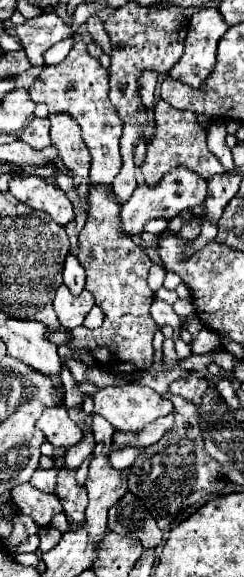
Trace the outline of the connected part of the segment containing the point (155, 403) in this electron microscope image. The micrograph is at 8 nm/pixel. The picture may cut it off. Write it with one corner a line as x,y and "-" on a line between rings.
135,384
101,388
93,394
93,402
95,402
95,412
101,414
105,420
109,420
115,430
125,430
125,434
137,434
137,430
143,430
149,422
155,422
157,418
167,416
173,410
171,400
165,400
147,386
135,386

